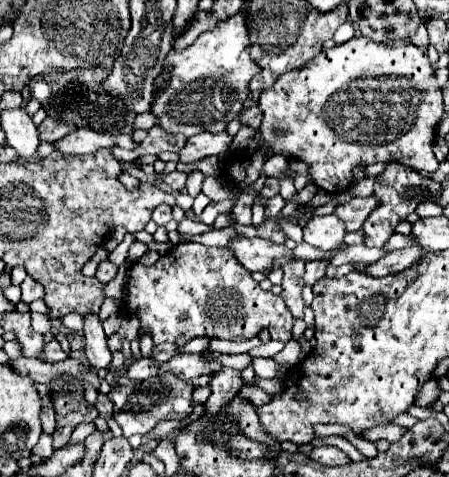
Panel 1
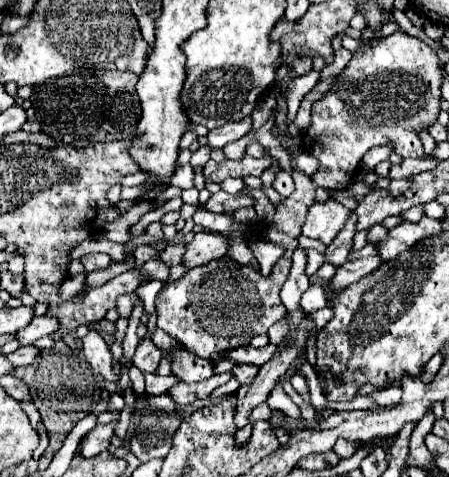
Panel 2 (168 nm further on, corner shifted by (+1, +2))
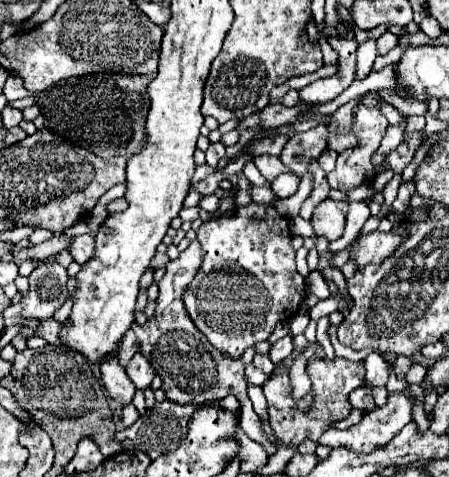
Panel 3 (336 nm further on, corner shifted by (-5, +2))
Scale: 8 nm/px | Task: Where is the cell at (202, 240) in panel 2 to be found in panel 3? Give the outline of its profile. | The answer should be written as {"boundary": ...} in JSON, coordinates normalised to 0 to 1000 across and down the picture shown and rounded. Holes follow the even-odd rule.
{"boundary":[[[432,503],[432,507],[401,532],[401,541],[374,549],[370,574],[365,574],[365,583],[361,583],[356,595],[352,595],[352,600],[356,600],[356,612],[352,612],[352,625],[347,625],[347,650],[343,650],[343,658],[330,667],[330,675],[325,675],[321,683],[298,688],[298,696],[303,696],[303,704],[307,704],[307,717],[312,717],[312,742],[343,767],[347,784],[361,792],[361,818],[365,818],[365,826],[370,826],[370,834],[374,834],[379,843],[445,851],[445,847],[454,847],[454,843],[481,843],[481,839],[494,839],[494,834],[508,830],[508,826],[521,826],[521,830],[539,843],[539,855],[548,860],[548,872],[535,872],[535,897],[548,906],[552,918],[561,918],[561,922],[570,922],[575,931],[584,931],[584,935],[592,939],[592,948],[597,948],[601,956],[610,956],[610,952],[615,952],[615,935],[597,927],[597,914],[592,914],[592,906],[588,906],[588,897],[584,897],[584,885],[579,885],[575,868],[566,864],[561,843],[557,843],[557,834],[552,834],[552,826],[548,826],[543,759],[539,759],[535,751],[512,751],[512,746],[494,742],[490,734],[481,734],[481,730],[463,717],[463,709],[432,683],[432,675],[423,671],[423,662],[419,662],[419,654],[414,654],[414,642],[410,642],[410,633],[405,633],[405,616],[414,612],[414,604],[419,604],[419,595],[428,591],[432,574],[441,570],[441,558],[445,558],[445,553],[450,553],[450,524],[445,524],[441,503]]]}

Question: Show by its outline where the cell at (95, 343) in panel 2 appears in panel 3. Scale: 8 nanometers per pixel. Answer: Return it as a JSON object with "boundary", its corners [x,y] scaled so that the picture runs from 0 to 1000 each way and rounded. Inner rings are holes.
{"boundary":[[[241,751],[223,763],[223,780],[227,780],[227,801],[232,813],[241,818],[245,834],[263,847],[263,855],[276,855],[294,843],[298,834],[298,805],[281,792],[276,771],[263,763],[263,755]]]}

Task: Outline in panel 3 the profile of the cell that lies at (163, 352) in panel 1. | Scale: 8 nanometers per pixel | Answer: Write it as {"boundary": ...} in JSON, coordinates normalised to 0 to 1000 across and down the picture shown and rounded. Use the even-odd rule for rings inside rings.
{"boundary":[[[298,742],[298,751],[281,767],[281,784],[307,818],[325,818],[339,805],[343,788],[347,788],[343,771],[325,759],[325,751],[316,751],[316,742]]]}

